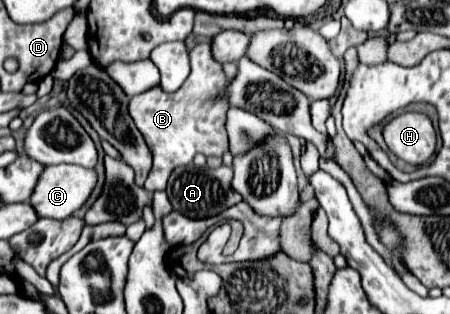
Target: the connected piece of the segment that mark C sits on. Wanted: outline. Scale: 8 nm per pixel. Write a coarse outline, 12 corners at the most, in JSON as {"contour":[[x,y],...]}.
{"contour":[[47,167],[29,203],[67,219],[87,203],[97,171]]}

